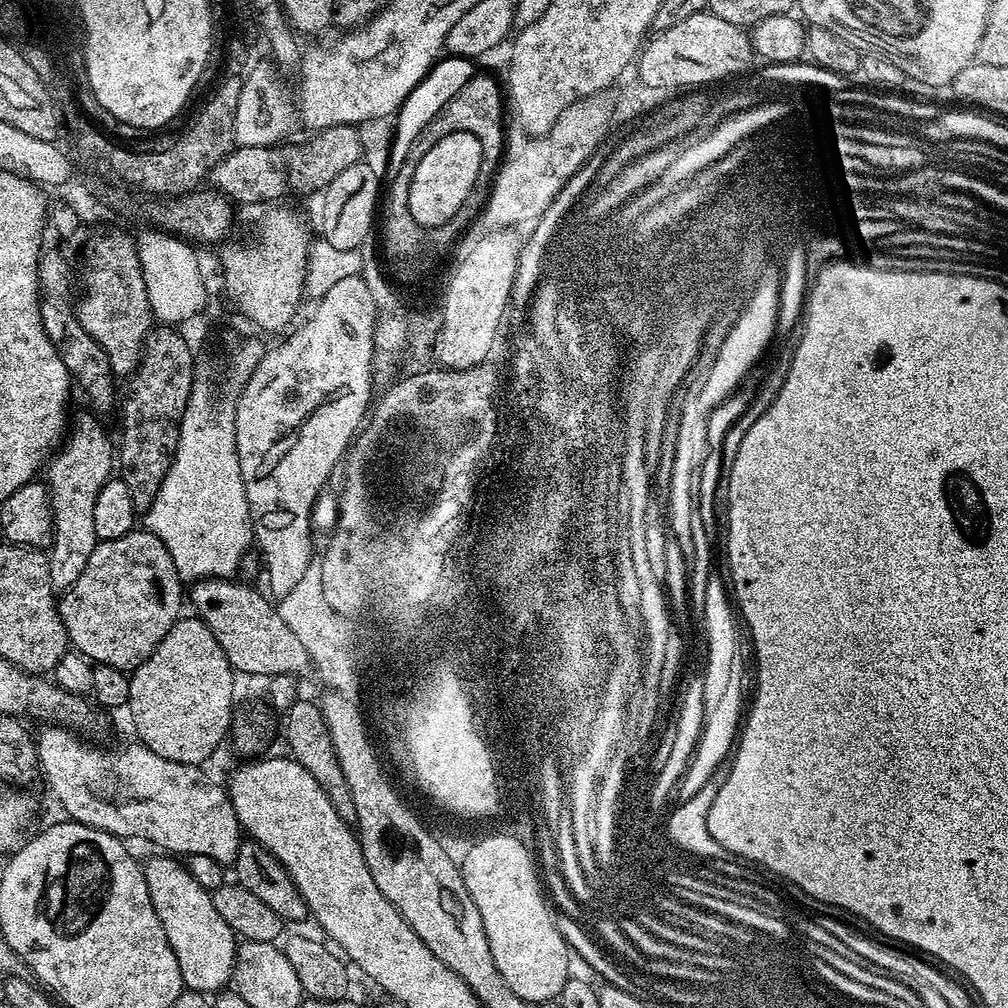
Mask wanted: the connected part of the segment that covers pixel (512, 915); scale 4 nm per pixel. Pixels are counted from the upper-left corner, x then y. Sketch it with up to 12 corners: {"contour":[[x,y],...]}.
{"contour":[[477,839],[466,890],[506,986],[557,999],[570,949],[534,860]]}

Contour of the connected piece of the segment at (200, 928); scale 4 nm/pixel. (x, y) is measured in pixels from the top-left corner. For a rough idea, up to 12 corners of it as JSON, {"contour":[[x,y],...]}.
{"contour":[[185,863],[143,870],[185,989],[227,989],[238,937]]}

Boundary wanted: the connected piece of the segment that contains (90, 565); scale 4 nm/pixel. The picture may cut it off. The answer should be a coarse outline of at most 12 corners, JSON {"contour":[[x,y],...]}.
{"contour":[[99,541],[58,600],[69,645],[130,674],[181,619],[163,542]]}

